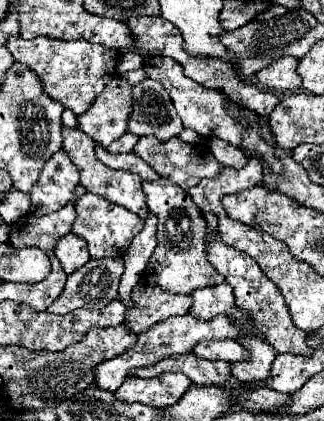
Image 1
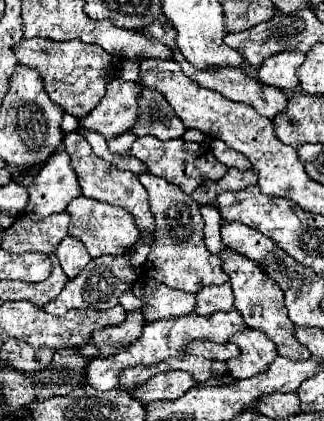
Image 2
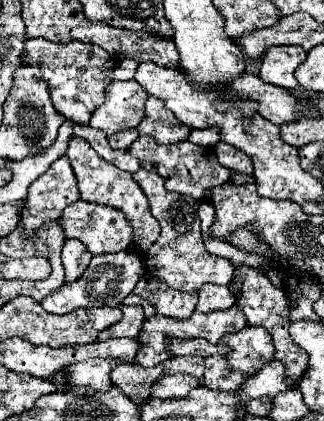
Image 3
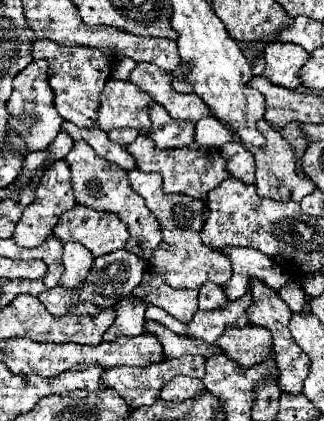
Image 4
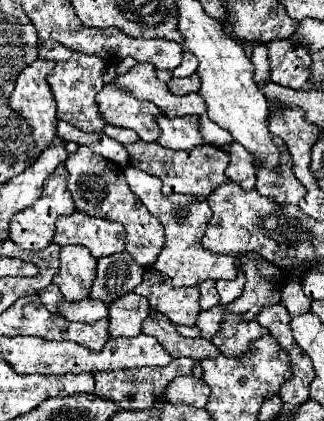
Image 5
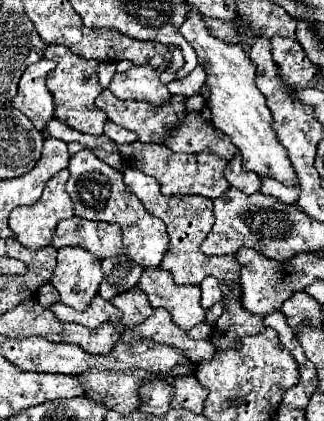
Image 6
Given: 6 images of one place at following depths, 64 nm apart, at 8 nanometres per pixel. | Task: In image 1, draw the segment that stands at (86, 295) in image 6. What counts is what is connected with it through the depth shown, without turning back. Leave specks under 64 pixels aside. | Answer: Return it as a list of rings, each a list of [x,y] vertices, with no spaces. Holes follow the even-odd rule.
[[[72,234],[60,238],[60,242],[54,248],[54,254],[60,260],[60,266],[64,268],[66,274],[76,272],[80,266],[84,266],[90,260],[84,240],[80,240],[78,236],[72,236]]]

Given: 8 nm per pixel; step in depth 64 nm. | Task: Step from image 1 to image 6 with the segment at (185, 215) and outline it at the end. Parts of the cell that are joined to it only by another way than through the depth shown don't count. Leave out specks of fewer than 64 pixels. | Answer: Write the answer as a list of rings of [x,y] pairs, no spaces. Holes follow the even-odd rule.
[[[124,170],[124,184],[132,194],[140,198],[144,208],[160,218],[170,234],[170,248],[164,256],[160,268],[170,270],[176,284],[200,284],[206,276],[216,276],[224,282],[236,282],[240,278],[240,264],[234,256],[206,256],[200,252],[200,244],[206,240],[210,228],[214,226],[214,204],[204,196],[162,196],[156,178],[146,176],[140,170]]]

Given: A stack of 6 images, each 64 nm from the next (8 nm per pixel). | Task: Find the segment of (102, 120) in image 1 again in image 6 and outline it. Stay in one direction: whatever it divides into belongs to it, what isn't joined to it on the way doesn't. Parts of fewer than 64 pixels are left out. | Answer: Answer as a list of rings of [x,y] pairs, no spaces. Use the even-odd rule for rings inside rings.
[[[104,90],[96,98],[96,106],[100,110],[104,110],[112,122],[120,124],[126,130],[136,132],[140,142],[154,142],[154,144],[164,144],[168,132],[172,132],[176,126],[180,126],[188,114],[184,96],[172,96],[164,106],[154,106],[146,100],[118,100],[116,96],[112,96],[112,92]]]

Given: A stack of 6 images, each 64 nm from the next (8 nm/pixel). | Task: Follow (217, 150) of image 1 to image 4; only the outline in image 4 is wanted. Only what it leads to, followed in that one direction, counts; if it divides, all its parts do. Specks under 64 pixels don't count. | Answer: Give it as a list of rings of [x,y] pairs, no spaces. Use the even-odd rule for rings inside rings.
[[[228,142],[220,148],[224,152],[224,158],[228,160],[228,174],[232,178],[238,178],[244,184],[254,184],[254,156],[238,142]]]

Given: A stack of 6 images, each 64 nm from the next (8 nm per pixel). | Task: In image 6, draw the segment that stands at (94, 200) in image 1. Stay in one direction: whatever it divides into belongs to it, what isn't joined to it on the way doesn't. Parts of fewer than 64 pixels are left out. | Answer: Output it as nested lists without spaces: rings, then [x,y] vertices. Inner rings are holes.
[[[72,216],[58,224],[50,244],[54,248],[80,246],[92,252],[96,258],[104,260],[104,258],[122,254],[122,232],[120,232],[120,226],[108,224],[108,222],[90,222],[90,220]]]

